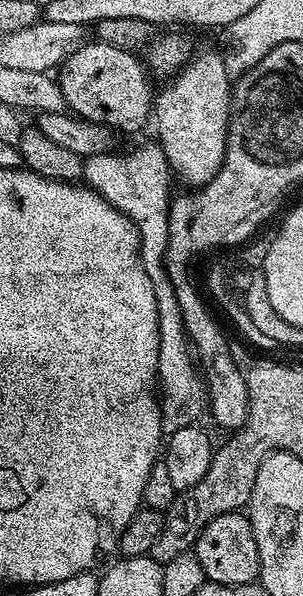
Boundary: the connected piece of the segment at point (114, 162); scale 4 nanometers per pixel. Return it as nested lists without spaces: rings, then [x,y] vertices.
[[[152,141],[127,157],[116,153],[97,153],[83,160],[83,180],[108,203],[133,220],[138,226],[139,253],[142,266],[154,285],[169,285],[166,251],[169,241],[169,213],[172,200],[172,170],[162,145]]]

